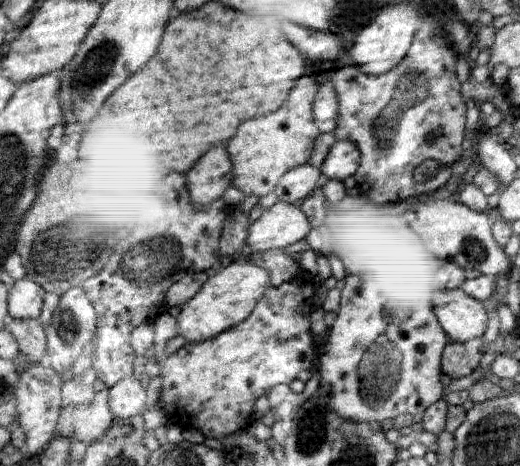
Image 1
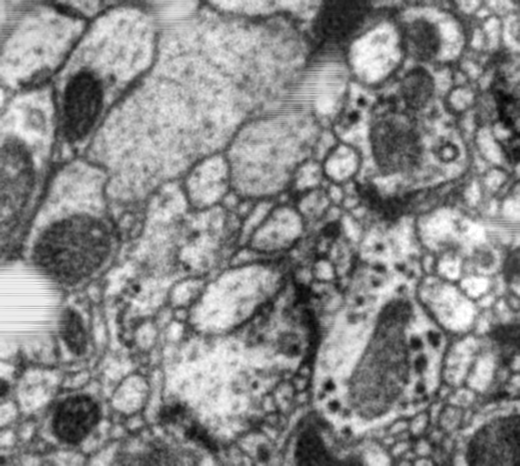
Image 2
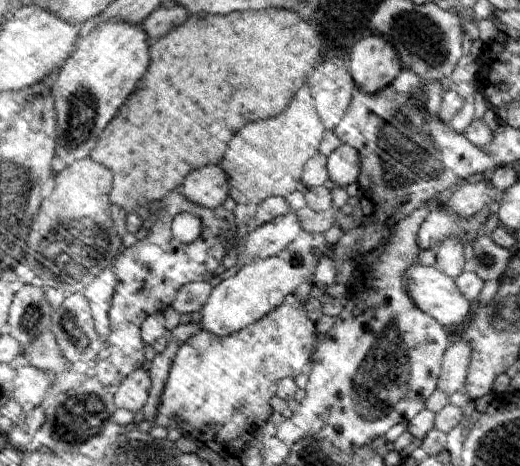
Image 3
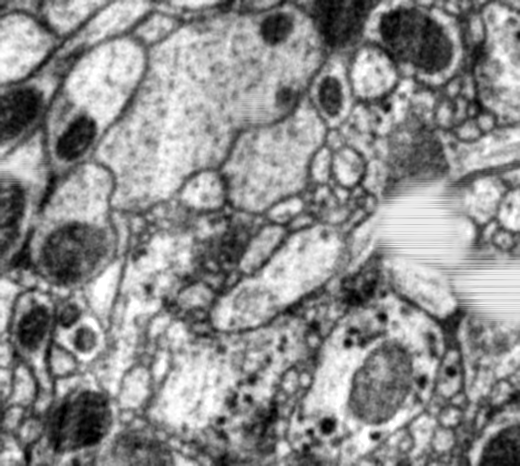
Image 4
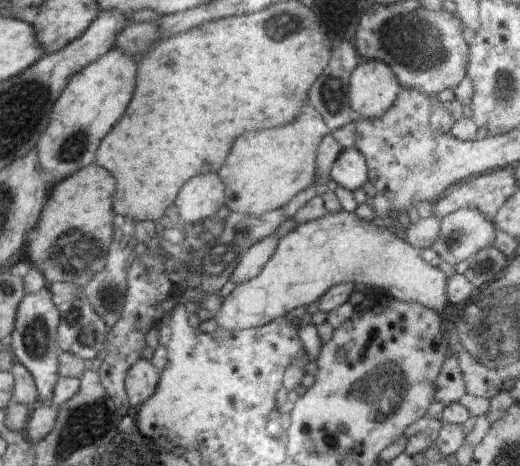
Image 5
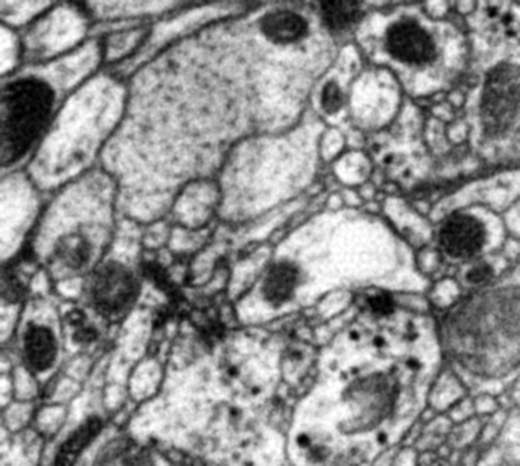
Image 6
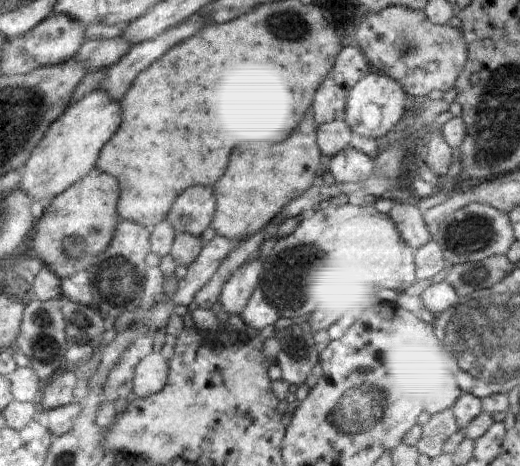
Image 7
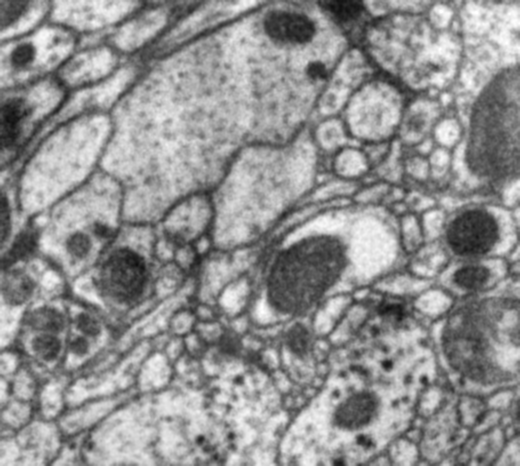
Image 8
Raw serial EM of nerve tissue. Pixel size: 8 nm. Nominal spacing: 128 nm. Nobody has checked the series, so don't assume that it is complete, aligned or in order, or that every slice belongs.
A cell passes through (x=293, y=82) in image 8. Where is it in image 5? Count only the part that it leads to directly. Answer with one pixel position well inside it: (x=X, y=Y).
(x=199, y=90)

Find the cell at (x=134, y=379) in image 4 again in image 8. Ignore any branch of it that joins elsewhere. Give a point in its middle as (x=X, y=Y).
(x=157, y=374)

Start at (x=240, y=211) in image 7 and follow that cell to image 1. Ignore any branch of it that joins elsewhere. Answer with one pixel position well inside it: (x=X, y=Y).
(x=264, y=149)

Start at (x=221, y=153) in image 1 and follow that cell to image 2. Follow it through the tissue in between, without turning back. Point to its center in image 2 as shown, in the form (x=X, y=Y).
(x=207, y=182)

